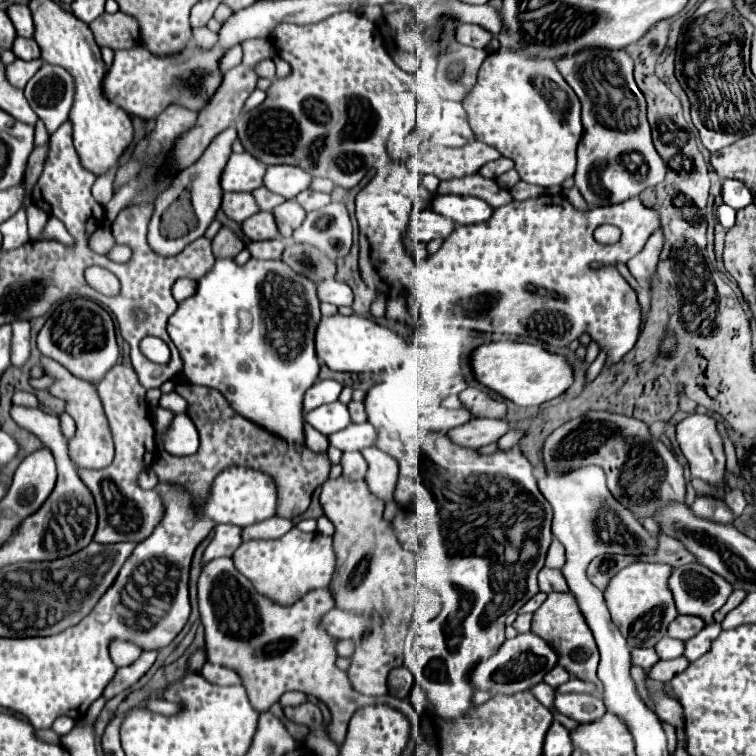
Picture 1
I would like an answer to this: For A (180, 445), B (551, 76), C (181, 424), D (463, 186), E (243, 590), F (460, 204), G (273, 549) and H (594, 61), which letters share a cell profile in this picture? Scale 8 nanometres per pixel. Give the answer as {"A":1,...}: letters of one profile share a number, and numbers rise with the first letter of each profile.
{"A":1,"B":2,"C":1,"D":3,"E":4,"F":5,"G":6,"H":7}

